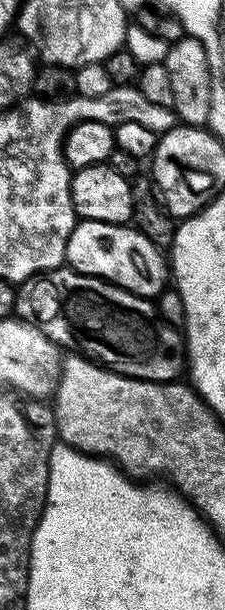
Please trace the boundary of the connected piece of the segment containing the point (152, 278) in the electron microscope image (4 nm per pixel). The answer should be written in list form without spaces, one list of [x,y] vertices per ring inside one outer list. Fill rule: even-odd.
[[[104,221],[75,222],[72,233],[65,245],[67,266],[74,271],[104,279],[118,287],[128,289],[138,296],[152,299],[164,289],[164,255],[161,248],[150,247],[146,239],[136,237],[133,226],[125,223],[108,223]]]

